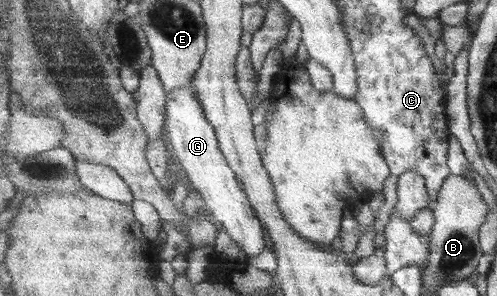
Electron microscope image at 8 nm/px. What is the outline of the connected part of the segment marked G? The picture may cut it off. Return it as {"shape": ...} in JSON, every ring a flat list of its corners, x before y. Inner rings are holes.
{"shape":[[192,83,168,94,166,119,166,131,170,145,185,169,188,179,202,196,205,203,204,211,207,211,212,219,221,223,221,229,227,230,227,233,236,241,236,244,246,254,247,261,249,257,265,251,267,241,265,241,265,231,261,227,258,214,244,186,223,154,217,131,207,119,206,110,203,109,197,89]]}

